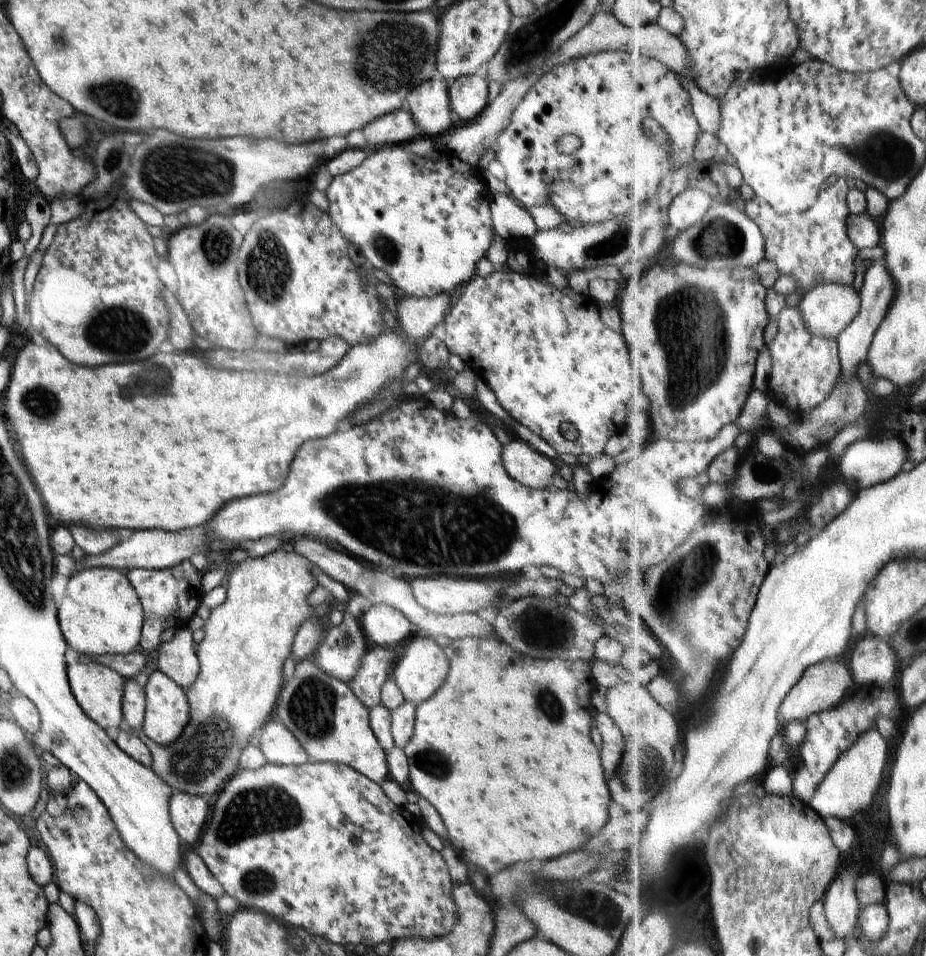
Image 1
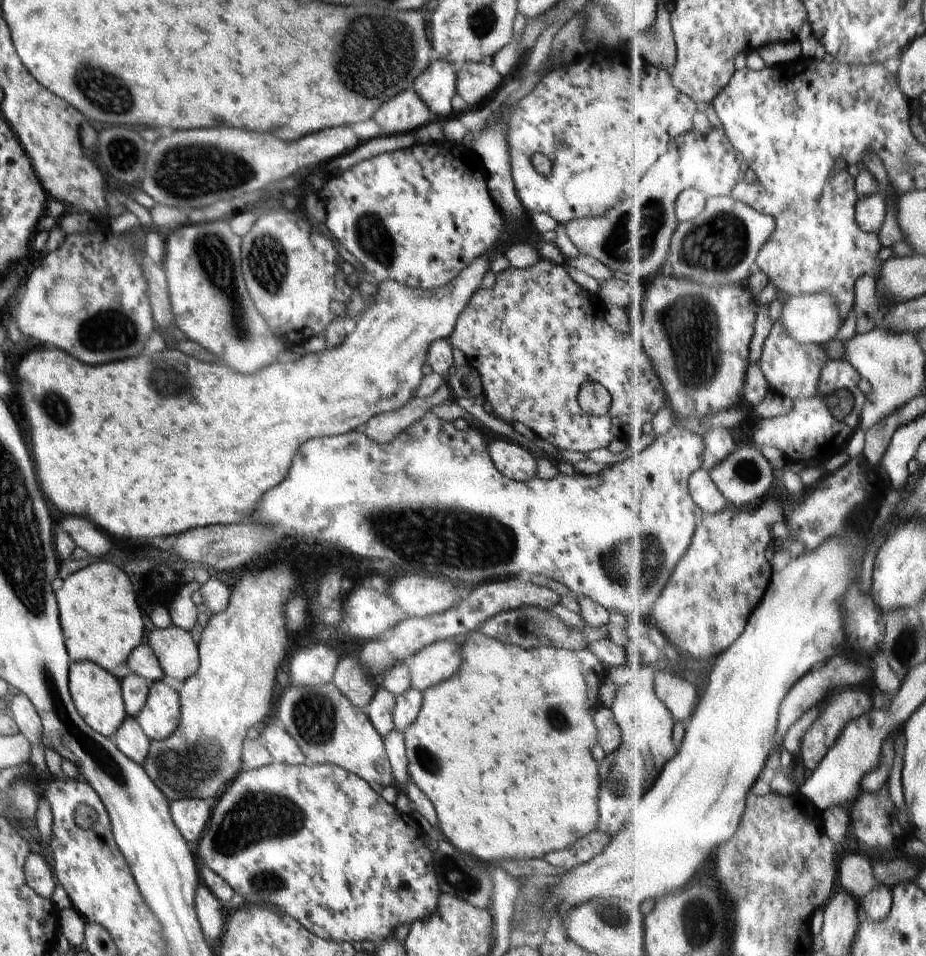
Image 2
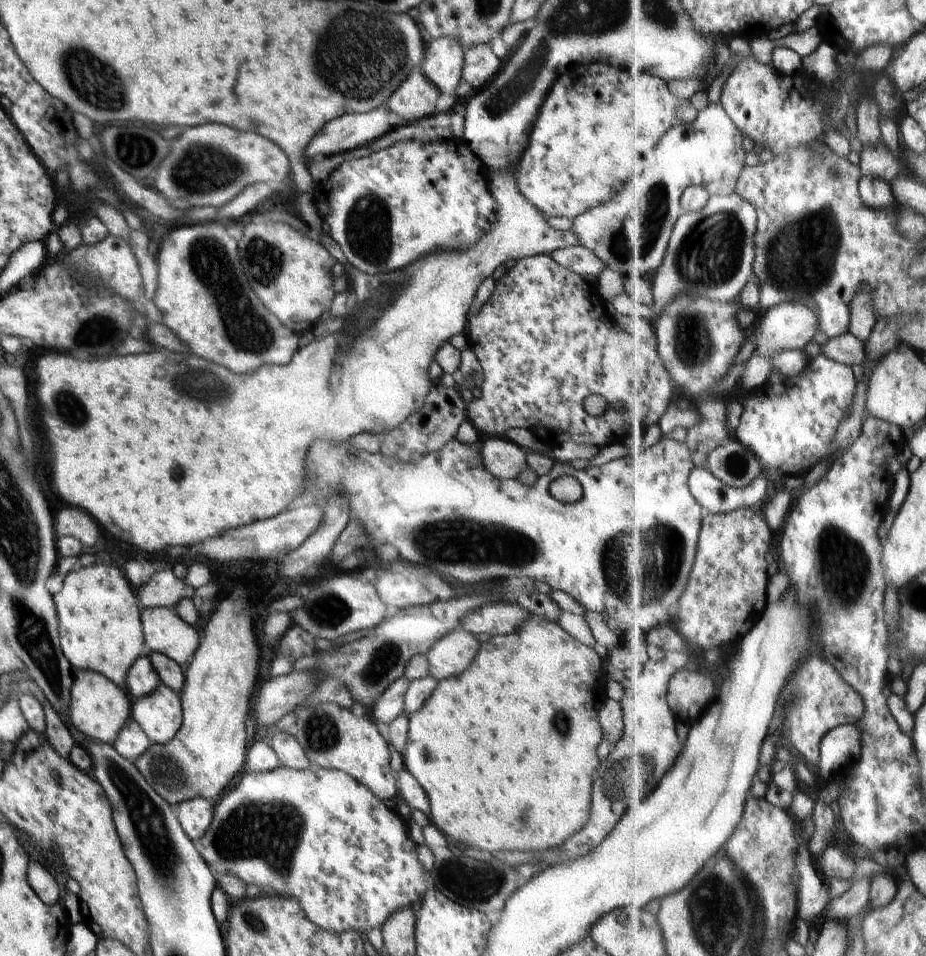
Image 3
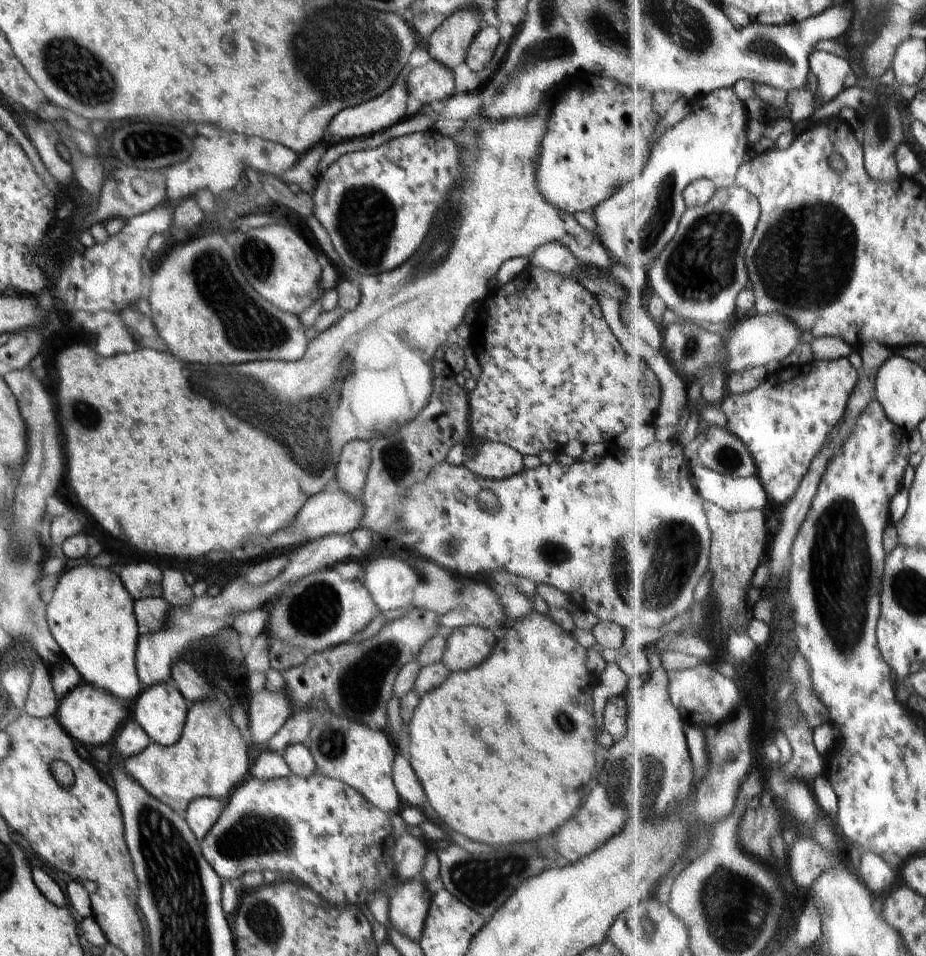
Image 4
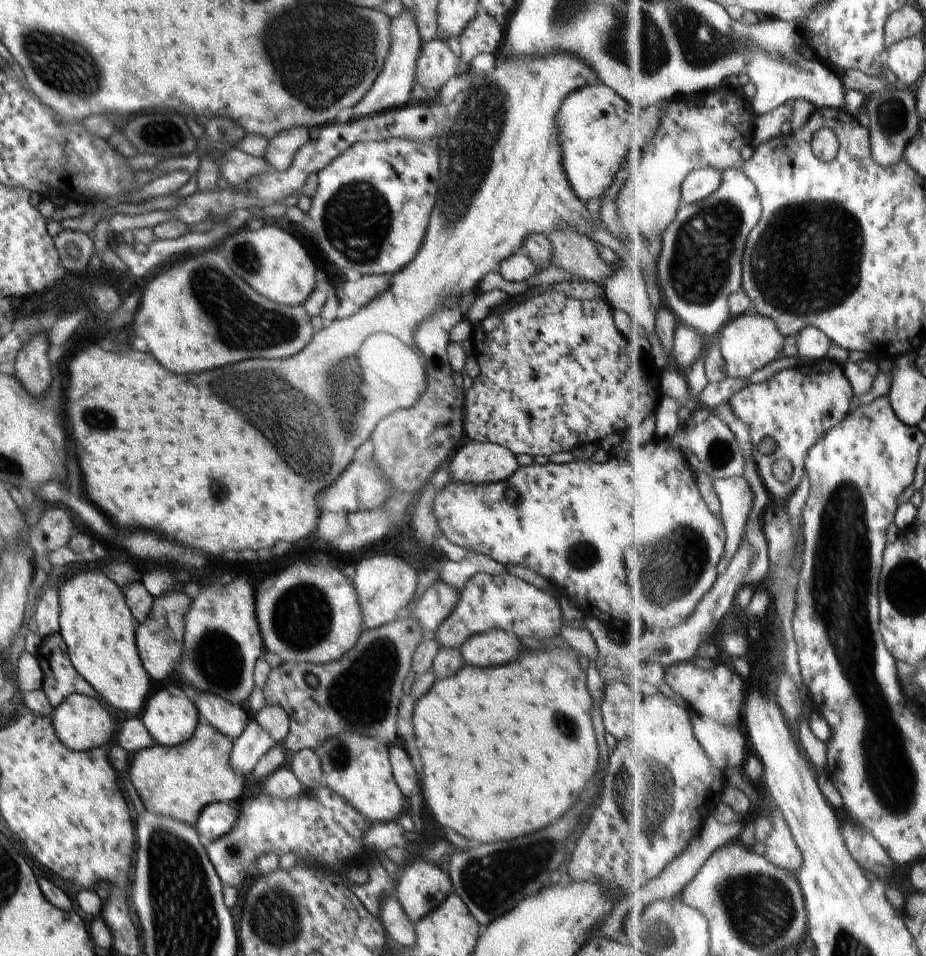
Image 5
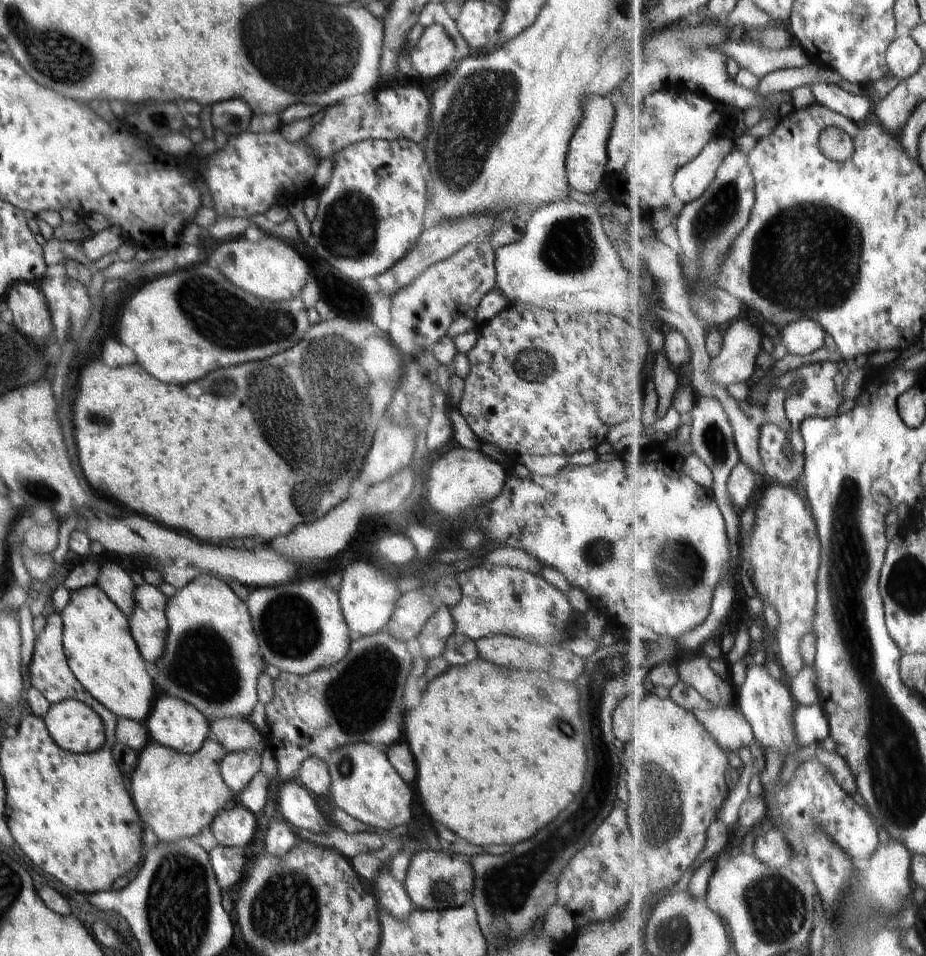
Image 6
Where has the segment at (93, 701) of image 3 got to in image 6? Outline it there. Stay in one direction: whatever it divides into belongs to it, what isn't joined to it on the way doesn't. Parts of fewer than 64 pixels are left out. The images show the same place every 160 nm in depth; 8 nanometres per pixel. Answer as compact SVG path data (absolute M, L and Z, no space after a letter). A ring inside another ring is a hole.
M66 699L51 703L43 721L54 742L65 751L85 755L104 746L102 719L85 702Z

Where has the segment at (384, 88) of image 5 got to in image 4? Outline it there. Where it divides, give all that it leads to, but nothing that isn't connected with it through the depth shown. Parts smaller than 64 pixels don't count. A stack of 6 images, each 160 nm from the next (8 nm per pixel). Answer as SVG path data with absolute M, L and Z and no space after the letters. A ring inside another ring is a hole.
M407 71L401 74L397 82L388 89L388 92L384 92L384 94L378 96L376 100L370 100L370 102L360 104L360 106L356 106L356 108L342 110L332 122L329 122L328 132L330 138L336 138L336 142L340 143L357 138L361 139L388 130L388 128L394 126L394 124L398 124L401 120L408 118L406 100L408 100L409 94L407 93L404 80L406 73Z

